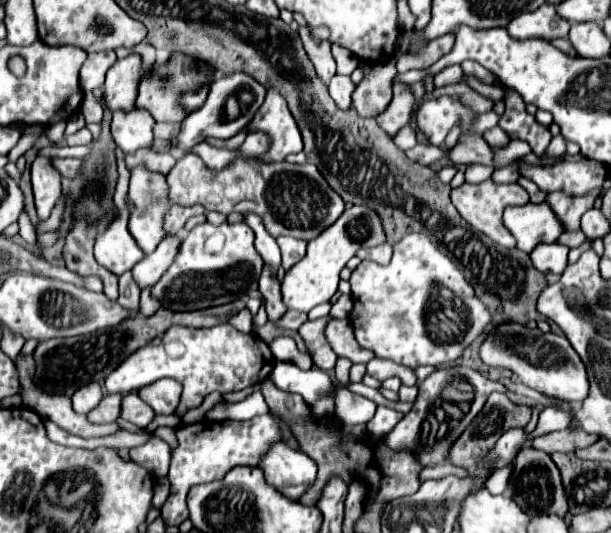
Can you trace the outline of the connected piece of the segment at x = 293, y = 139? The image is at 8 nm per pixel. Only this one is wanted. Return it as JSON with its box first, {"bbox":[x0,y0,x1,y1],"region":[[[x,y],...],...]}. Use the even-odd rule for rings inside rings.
{"bbox":[248,88,302,162],"region":[[[270,88],[266,92],[264,104],[256,112],[256,116],[248,124],[248,128],[270,134],[272,146],[262,156],[262,160],[266,160],[266,162],[280,162],[288,154],[296,154],[302,150],[300,130],[286,106],[286,100],[274,88]]]}

